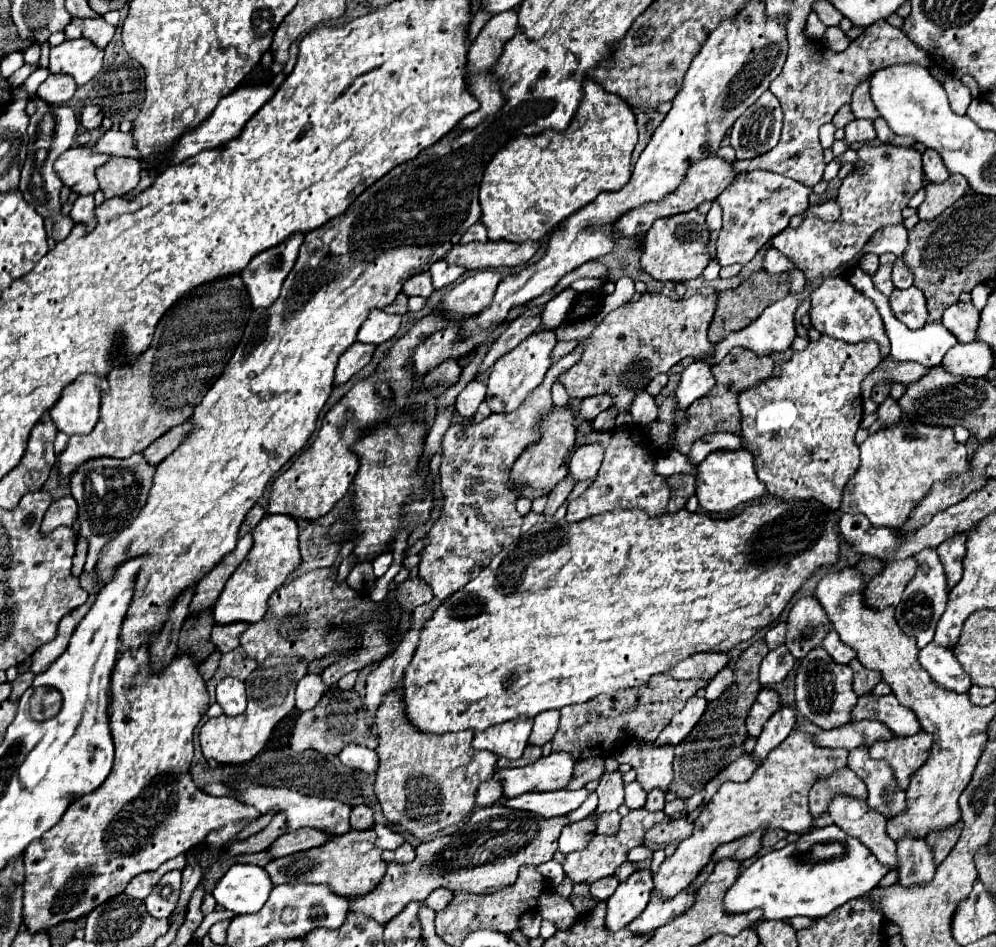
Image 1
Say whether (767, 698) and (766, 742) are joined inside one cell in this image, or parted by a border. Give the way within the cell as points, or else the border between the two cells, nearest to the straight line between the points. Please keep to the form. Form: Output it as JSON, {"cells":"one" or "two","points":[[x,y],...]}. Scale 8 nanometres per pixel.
{"cells":"two","points":[[757,738],[762,732],[764,725],[768,722],[768,719],[776,711],[780,710],[781,705]]}

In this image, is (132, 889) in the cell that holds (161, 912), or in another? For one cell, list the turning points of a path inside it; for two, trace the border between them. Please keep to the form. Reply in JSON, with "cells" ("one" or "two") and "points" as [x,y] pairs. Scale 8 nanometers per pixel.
{"cells":"two","points":[[143,900],[152,892],[153,886],[156,885],[156,883],[160,881],[160,879],[166,873],[168,873],[168,871],[181,870]]}

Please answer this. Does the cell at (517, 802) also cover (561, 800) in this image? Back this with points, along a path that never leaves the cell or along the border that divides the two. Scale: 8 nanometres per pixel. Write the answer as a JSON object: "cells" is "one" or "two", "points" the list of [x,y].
{"cells":"one","points":[[532,798]]}

